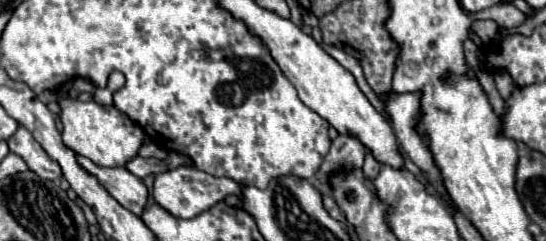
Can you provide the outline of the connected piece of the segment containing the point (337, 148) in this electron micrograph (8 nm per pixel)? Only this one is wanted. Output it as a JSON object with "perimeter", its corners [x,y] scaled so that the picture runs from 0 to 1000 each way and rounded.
{"perimeter":[[[621,556],[610,598],[603,639],[595,647],[584,714],[581,714],[581,780],[595,805],[603,805],[603,722],[614,714],[617,697],[658,697],[665,689],[665,647],[668,647],[672,614],[665,606],[665,589],[658,573],[647,564],[628,564]]]}

